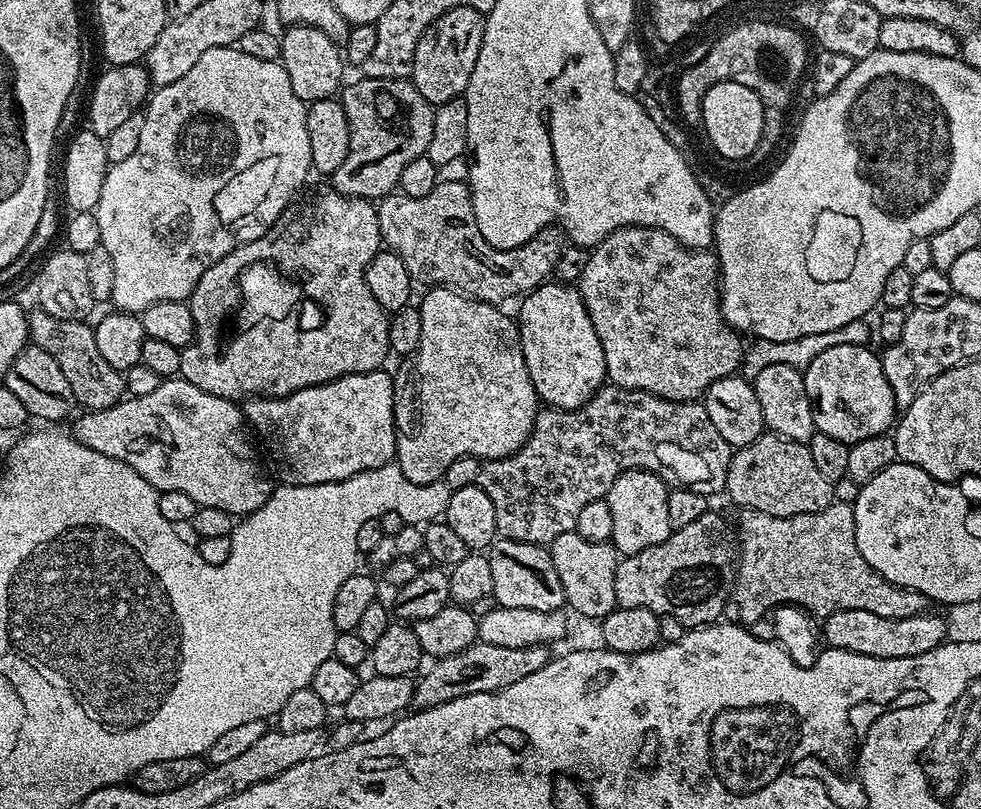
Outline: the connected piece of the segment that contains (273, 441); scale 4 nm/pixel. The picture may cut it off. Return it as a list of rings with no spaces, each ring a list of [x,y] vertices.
[[[384,370],[374,372],[359,372],[353,376],[343,376],[333,380],[331,384],[319,384],[313,388],[303,388],[297,392],[292,392],[288,396],[278,396],[275,398],[252,398],[243,405],[242,412],[247,423],[256,427],[258,435],[264,439],[264,444],[268,447],[268,452],[272,455],[272,460],[276,463],[276,472],[281,476],[284,484],[333,484],[339,480],[350,478],[359,472],[369,472],[383,464],[393,463],[396,454],[396,419],[394,418],[394,394],[392,393],[393,377],[384,373]]]

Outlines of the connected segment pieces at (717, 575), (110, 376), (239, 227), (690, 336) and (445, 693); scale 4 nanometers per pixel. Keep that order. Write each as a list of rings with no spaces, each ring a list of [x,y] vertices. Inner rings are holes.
[[[710,510],[702,514],[698,522],[690,522],[690,526],[673,530],[658,546],[650,546],[633,556],[624,556],[617,563],[614,574],[617,605],[622,608],[645,608],[659,617],[673,616],[689,629],[715,625],[724,612],[724,603],[729,603],[730,585],[734,580],[733,532],[729,521],[727,524],[716,510]]]
[[[37,307],[27,313],[27,318],[29,341],[45,350],[58,363],[66,382],[70,383],[70,388],[74,391],[77,403],[83,409],[100,411],[120,403],[127,393],[124,375],[110,366],[99,353],[94,339],[95,329],[89,323],[56,319]]]
[[[236,46],[206,50],[206,54],[202,54],[202,58],[198,58],[198,62],[194,62],[194,66],[190,66],[188,73],[182,74],[178,82],[157,87],[151,93],[142,112],[144,121],[142,134],[138,134],[138,150],[134,150],[130,158],[109,167],[102,182],[102,194],[94,209],[98,218],[100,242],[106,246],[110,259],[114,262],[111,303],[119,311],[138,314],[146,306],[154,306],[154,302],[187,301],[196,288],[198,278],[202,278],[202,274],[206,274],[206,270],[210,270],[214,262],[226,258],[226,254],[230,254],[230,250],[234,250],[239,244],[254,242],[254,238],[262,238],[262,234],[270,230],[272,223],[293,203],[294,197],[301,191],[299,188],[303,186],[308,172],[313,171],[310,134],[306,134],[307,113],[305,101],[300,100],[298,94],[294,94],[294,86],[290,86],[290,78],[283,64],[274,60],[262,62],[258,58],[250,58],[250,54],[242,54]]]
[[[620,228],[616,232],[611,232],[603,242],[589,251],[586,270],[582,270],[582,278],[578,281],[578,291],[590,314],[590,322],[598,334],[598,342],[602,342],[607,379],[619,388],[649,392],[667,400],[696,402],[703,397],[704,391],[711,384],[733,375],[741,367],[742,344],[740,348],[740,340],[736,337],[739,335],[726,323],[722,311],[722,277],[715,251],[687,248],[682,242],[678,242],[678,238],[666,234],[661,228]]]
[[[479,642],[471,644],[458,654],[450,654],[446,658],[436,660],[433,668],[428,673],[425,671],[419,677],[421,680],[415,681],[416,689],[412,695],[411,707],[416,710],[433,708],[442,706],[454,698],[483,692],[497,692],[506,686],[514,686],[514,682],[522,682],[522,678],[530,678],[530,674],[538,674],[538,670],[542,670],[542,666],[548,664],[550,659],[548,652],[550,648],[547,644],[525,648],[490,646]]]

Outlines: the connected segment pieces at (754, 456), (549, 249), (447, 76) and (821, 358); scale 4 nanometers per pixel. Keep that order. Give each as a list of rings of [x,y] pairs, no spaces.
[[[765,434],[754,442],[733,451],[732,461],[724,483],[724,492],[740,508],[758,510],[762,514],[770,514],[771,516],[797,516],[798,514],[814,514],[818,510],[826,510],[826,506],[830,506],[834,502],[832,486],[833,481],[822,478],[821,472],[816,469],[814,458],[810,458],[807,444],[788,440],[785,436]]]
[[[445,179],[437,184],[436,189],[430,194],[426,194],[426,198],[410,198],[403,194],[389,194],[379,201],[376,213],[378,214],[378,222],[380,223],[380,238],[381,241],[391,251],[398,254],[398,258],[402,258],[402,262],[406,262],[406,270],[410,270],[413,281],[424,283],[424,286],[447,286],[459,292],[461,296],[470,296],[473,300],[482,300],[485,304],[503,305],[503,300],[508,300],[511,296],[515,298],[523,297],[525,294],[532,291],[534,288],[540,287],[555,273],[556,263],[562,254],[562,250],[566,247],[566,236],[559,227],[543,228],[534,238],[527,240],[522,246],[517,248],[495,248],[490,246],[490,242],[486,242],[486,238],[482,238],[482,230],[478,230],[478,222],[474,218],[474,206],[472,205],[472,194],[467,183],[456,180]]]
[[[471,6],[451,8],[424,31],[422,38],[418,38],[410,82],[429,104],[435,106],[467,93],[470,74],[474,74],[474,66],[482,50],[485,23],[485,13],[474,10]]]
[[[863,344],[830,346],[830,350],[822,350],[822,354],[818,354],[818,358],[814,358],[814,362],[803,369],[806,394],[812,403],[816,430],[822,434],[830,434],[830,438],[838,438],[850,446],[857,444],[862,438],[885,435],[898,416],[896,399],[890,390],[890,382],[886,382],[882,362],[879,355],[875,351],[872,353],[870,349],[871,347]]]

